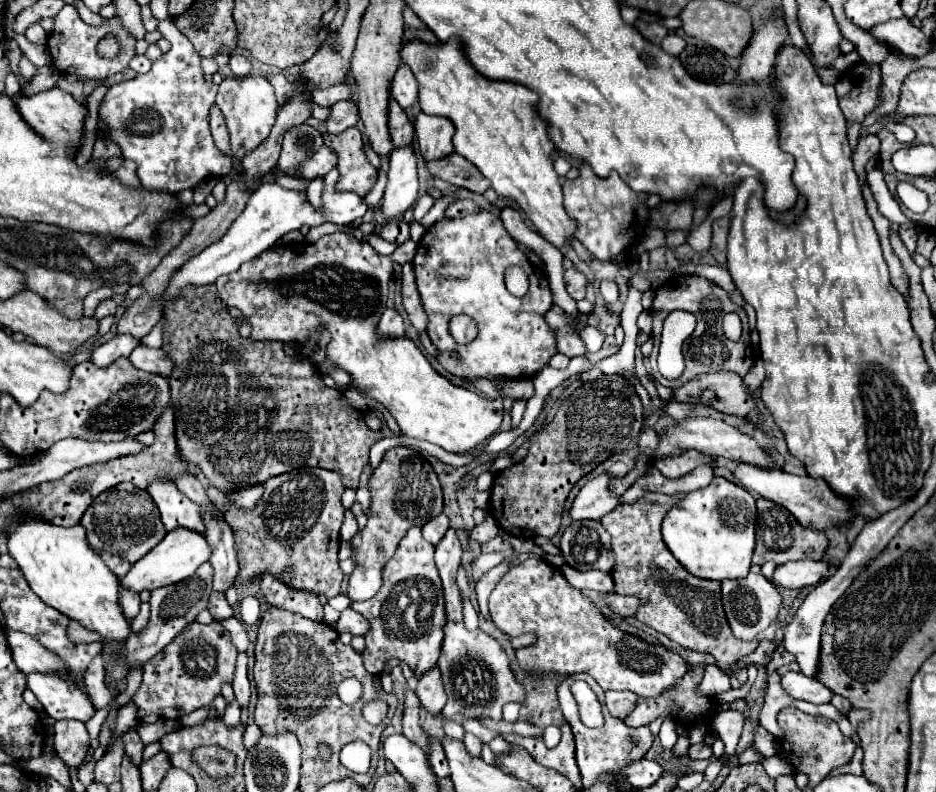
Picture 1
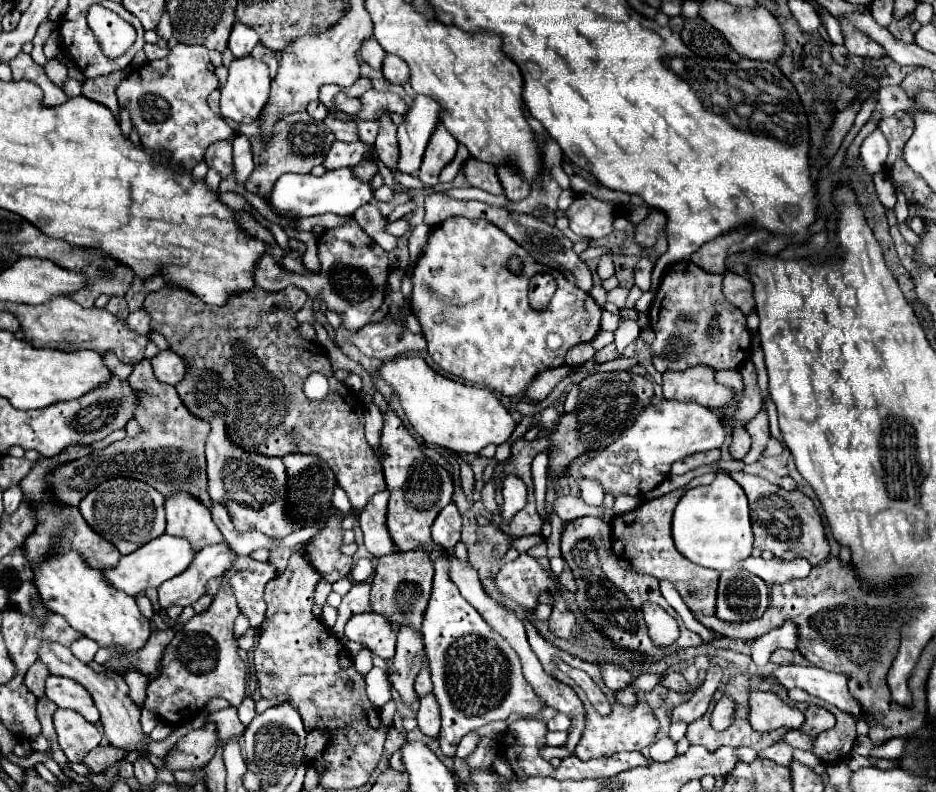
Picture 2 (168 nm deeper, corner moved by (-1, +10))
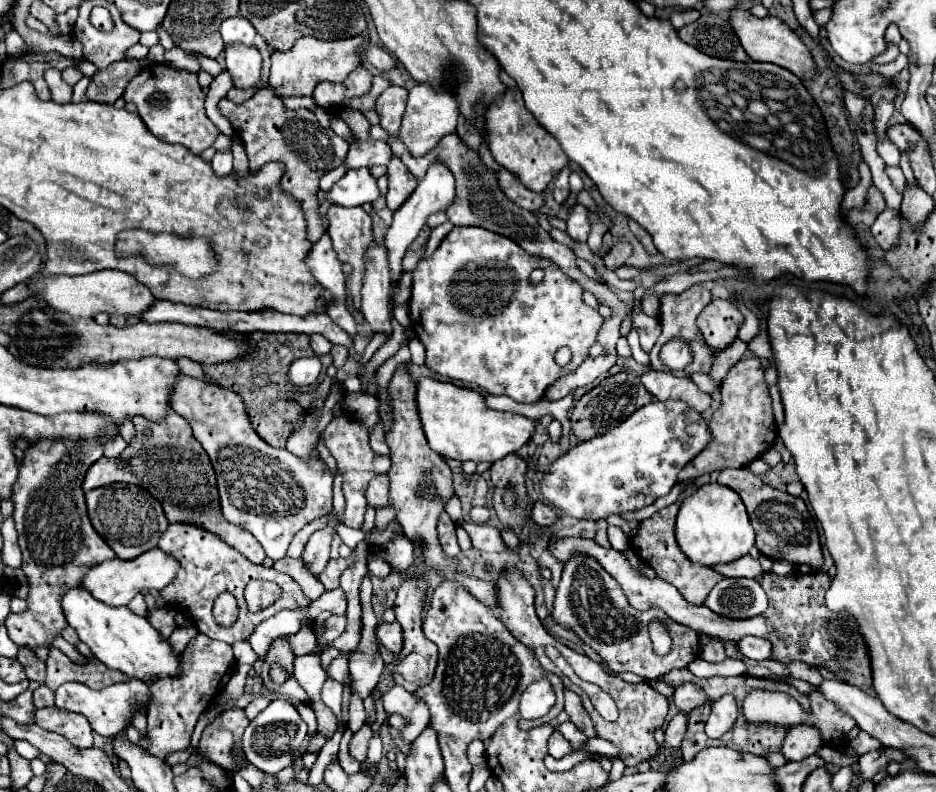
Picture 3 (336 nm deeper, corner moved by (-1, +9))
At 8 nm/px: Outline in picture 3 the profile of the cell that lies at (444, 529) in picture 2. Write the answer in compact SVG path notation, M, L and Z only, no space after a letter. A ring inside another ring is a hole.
M442 513L440 521L438 521L438 539L440 539L440 545L446 555L454 557L460 553L460 547L456 541L456 525L448 513Z

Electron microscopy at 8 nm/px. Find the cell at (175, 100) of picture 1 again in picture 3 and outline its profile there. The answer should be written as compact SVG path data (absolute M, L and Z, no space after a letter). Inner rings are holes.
M156 63L144 67L136 79L126 85L124 101L138 107L138 115L152 135L166 143L180 143L194 155L200 155L204 149L212 147L220 129L206 117L204 99L206 93L198 83L198 75L186 69L174 69L166 63Z

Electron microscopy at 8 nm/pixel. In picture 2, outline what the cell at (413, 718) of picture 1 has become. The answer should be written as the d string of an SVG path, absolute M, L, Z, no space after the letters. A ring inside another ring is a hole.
M400 626L396 656L392 658L390 684L400 692L406 704L416 700L414 680L424 666L424 640L422 634L410 626Z

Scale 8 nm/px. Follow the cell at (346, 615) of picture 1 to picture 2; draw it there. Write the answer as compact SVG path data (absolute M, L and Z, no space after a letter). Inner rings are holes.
M376 612L352 616L345 625L344 635L349 641L366 644L374 654L384 660L394 658L396 648L396 630L392 624Z

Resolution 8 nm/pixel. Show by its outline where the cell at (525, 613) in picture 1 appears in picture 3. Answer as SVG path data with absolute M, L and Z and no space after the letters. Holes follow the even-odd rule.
M682 683L678 689L674 689L674 703L680 711L692 711L694 707L702 705L706 695L702 689L696 689L694 683Z

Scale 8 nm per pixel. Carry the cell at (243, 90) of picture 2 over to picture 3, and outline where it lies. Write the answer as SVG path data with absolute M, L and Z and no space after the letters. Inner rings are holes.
M228 45L224 53L226 53L226 69L232 75L236 89L252 89L260 83L262 57L256 47Z

